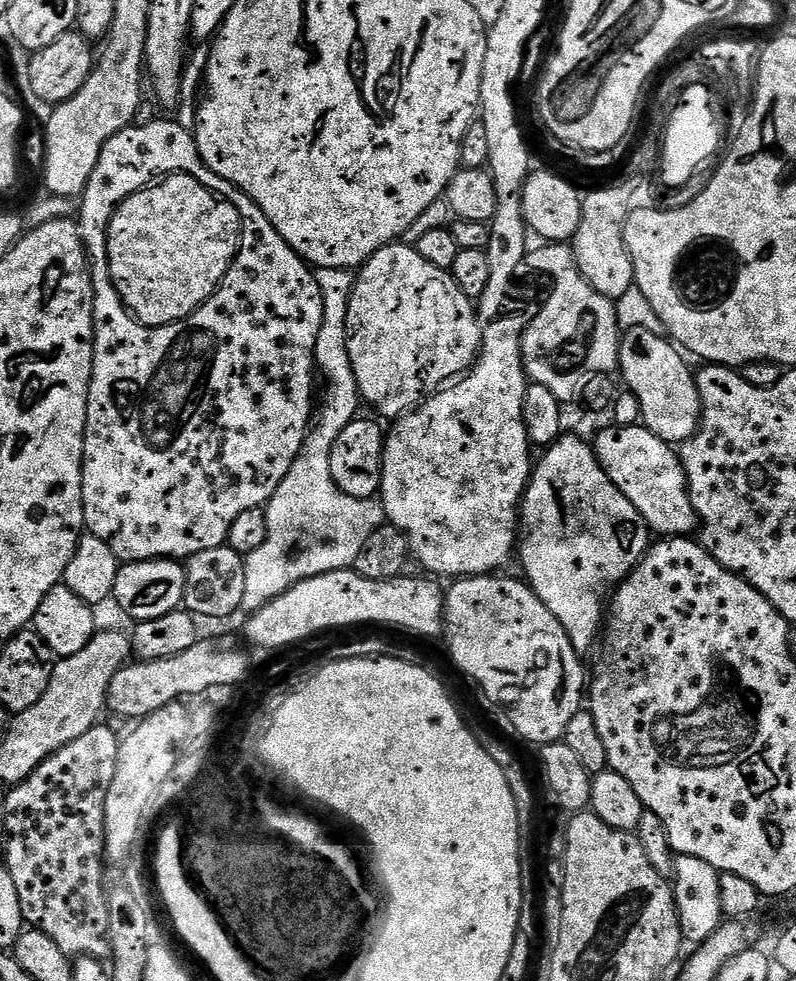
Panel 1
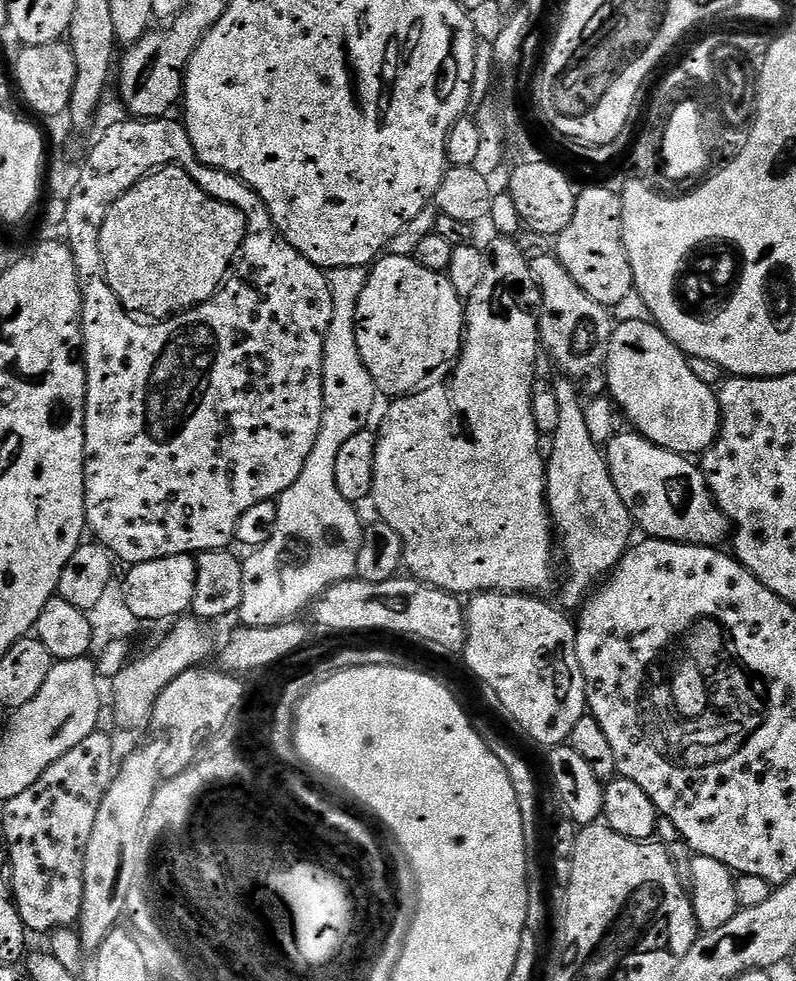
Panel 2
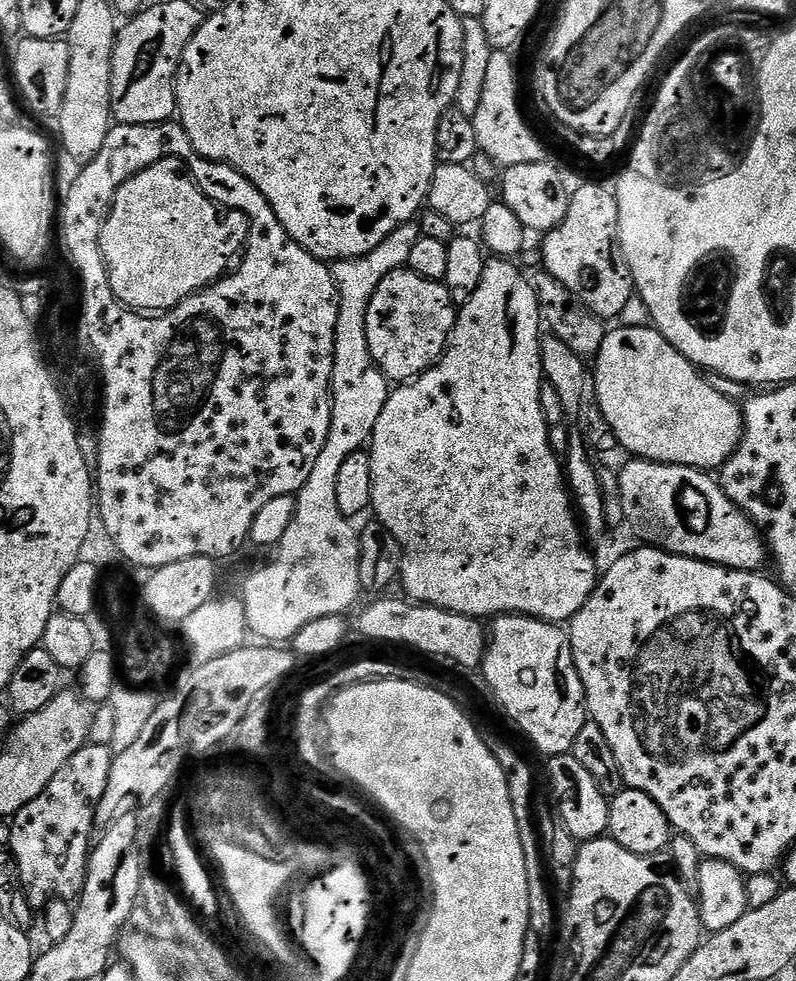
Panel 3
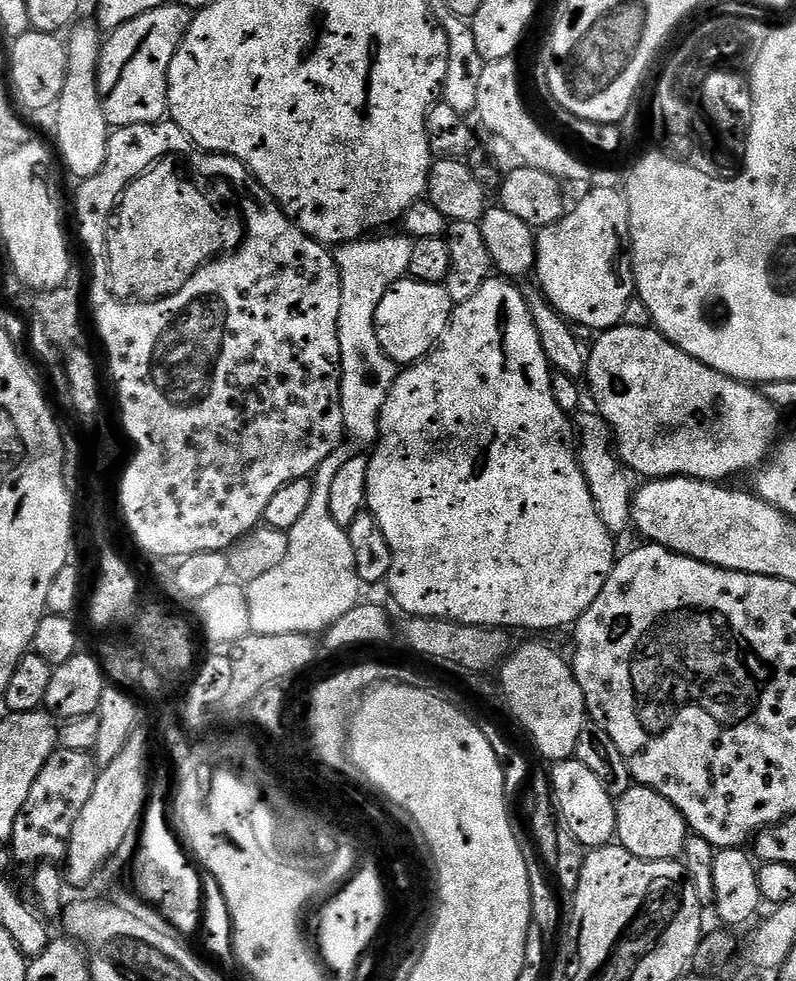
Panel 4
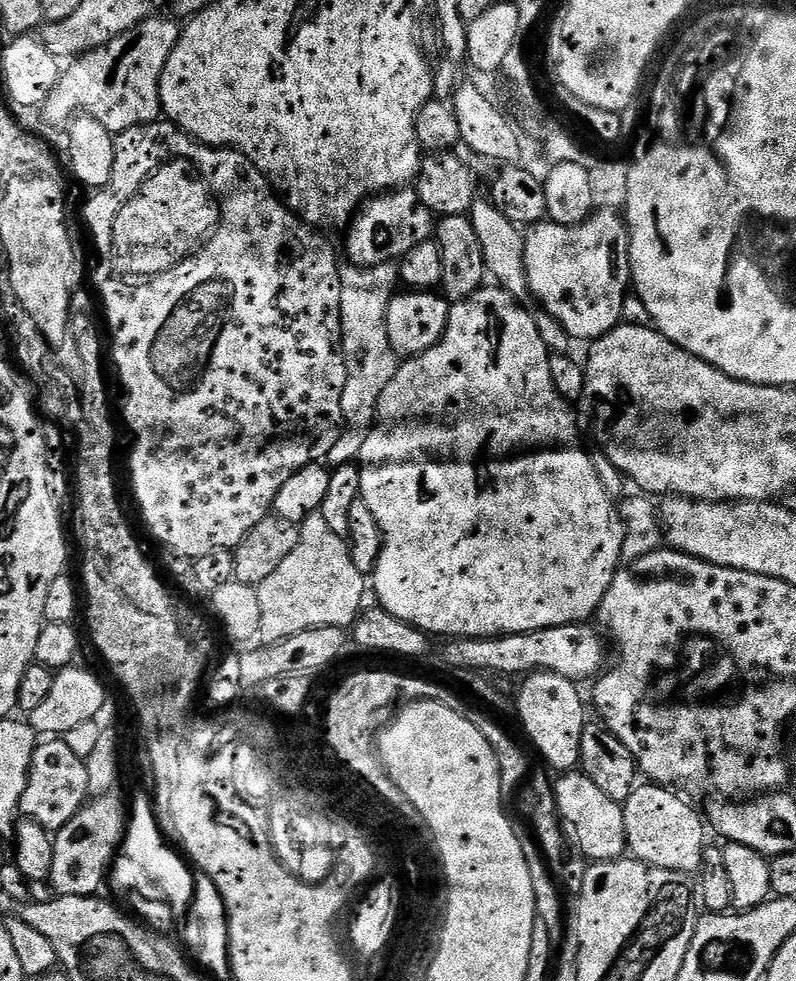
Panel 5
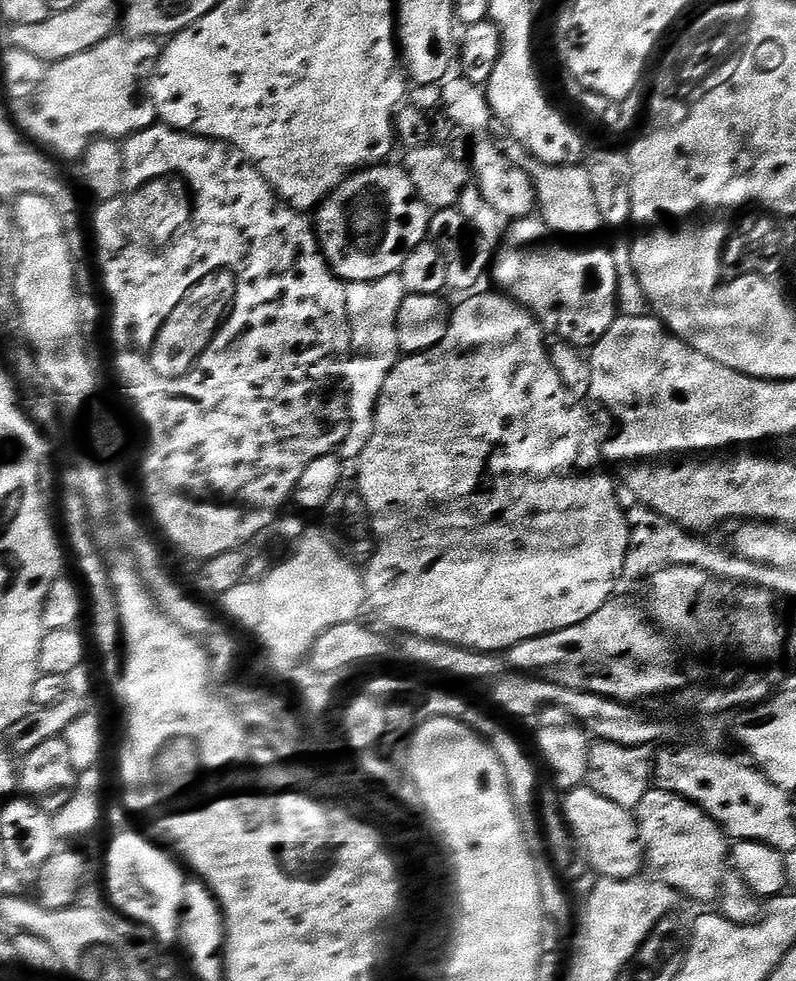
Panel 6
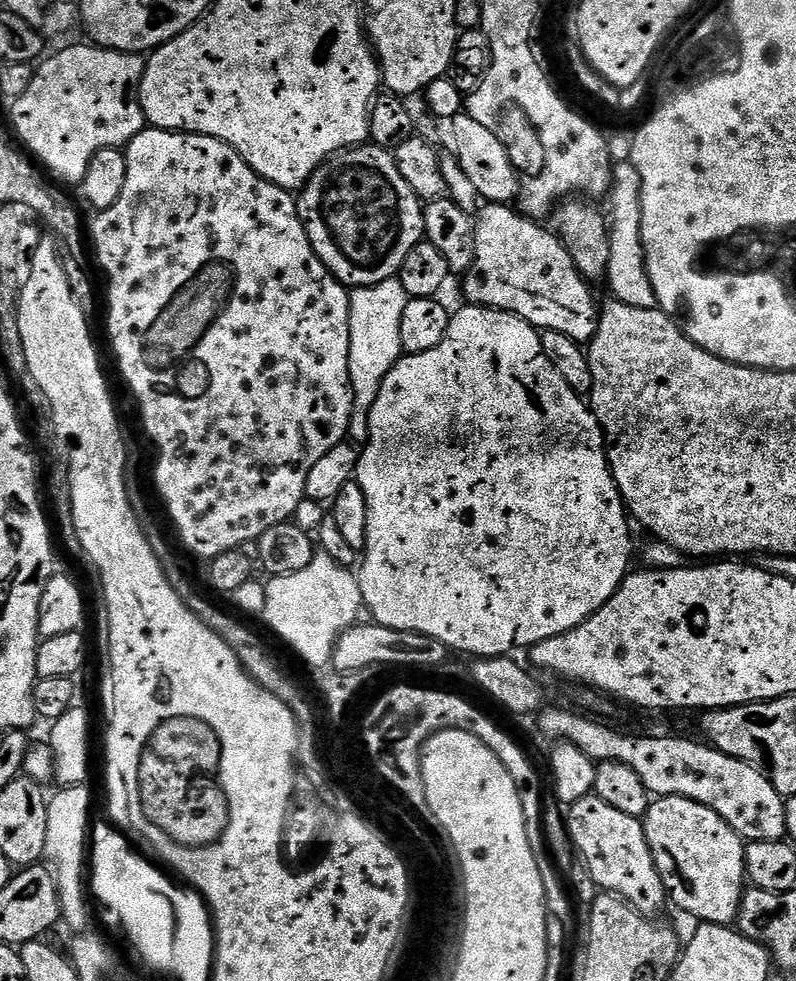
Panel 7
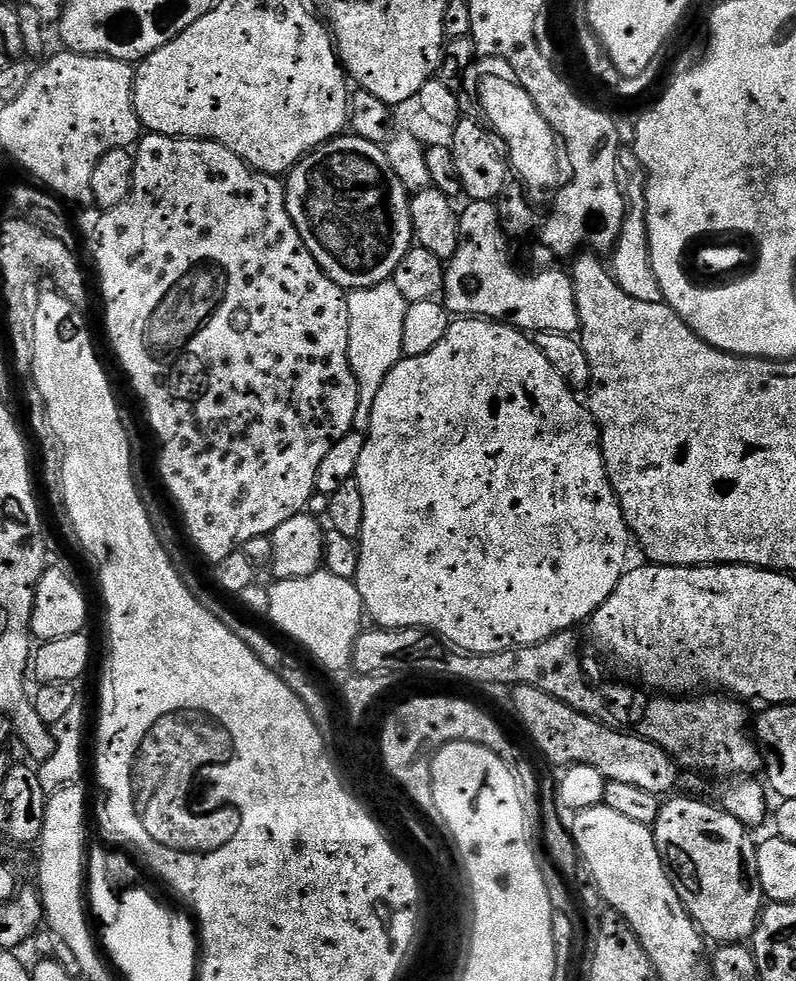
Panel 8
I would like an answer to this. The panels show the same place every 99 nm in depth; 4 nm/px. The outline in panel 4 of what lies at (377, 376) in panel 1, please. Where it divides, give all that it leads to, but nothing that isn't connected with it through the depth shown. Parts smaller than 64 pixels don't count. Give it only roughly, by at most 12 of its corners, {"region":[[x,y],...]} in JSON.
{"region":[[391,284],[374,326],[397,366],[424,359],[448,328],[443,284]]}

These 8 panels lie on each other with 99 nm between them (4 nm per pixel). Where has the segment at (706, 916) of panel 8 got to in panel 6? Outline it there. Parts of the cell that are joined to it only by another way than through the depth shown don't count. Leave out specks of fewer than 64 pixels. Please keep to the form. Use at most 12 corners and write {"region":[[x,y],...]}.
{"region":[[655,786],[634,815],[653,873],[715,901],[730,840]]}

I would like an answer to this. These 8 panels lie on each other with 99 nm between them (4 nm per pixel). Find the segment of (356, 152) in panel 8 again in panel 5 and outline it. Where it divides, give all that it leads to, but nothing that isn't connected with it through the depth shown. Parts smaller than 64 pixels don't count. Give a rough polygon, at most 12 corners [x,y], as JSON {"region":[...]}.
{"region":[[411,187],[372,197],[347,225],[357,268],[403,260],[433,239]]}

